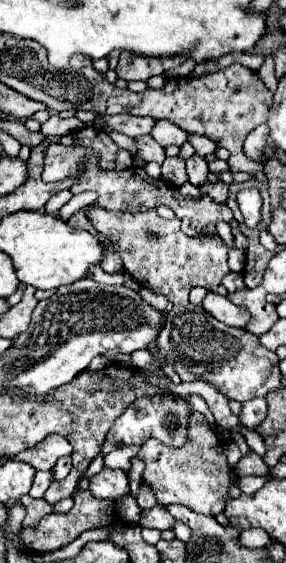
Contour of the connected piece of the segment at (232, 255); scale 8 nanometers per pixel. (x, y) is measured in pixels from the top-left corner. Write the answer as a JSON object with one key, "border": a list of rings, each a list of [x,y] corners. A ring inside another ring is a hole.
{"border":[[[230,249],[228,253],[228,265],[233,272],[242,272],[245,267],[245,251],[240,249]]]}

